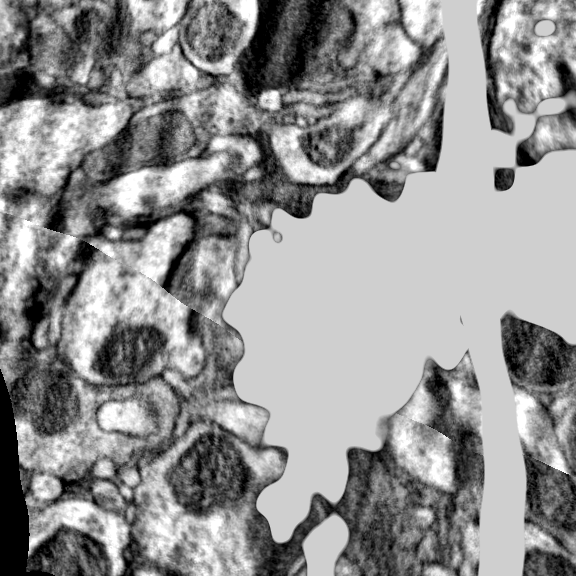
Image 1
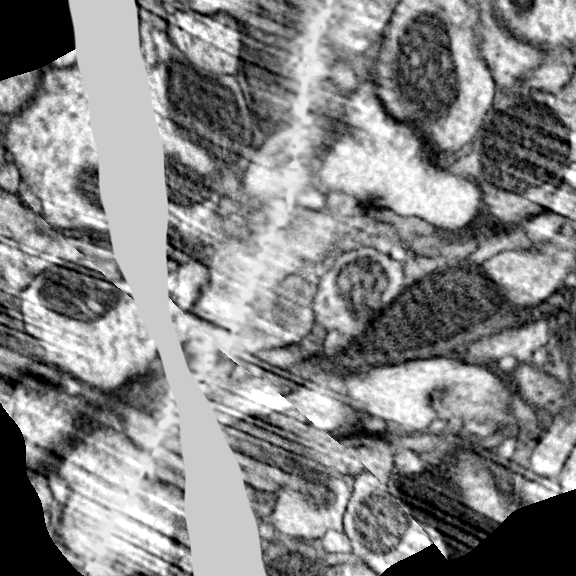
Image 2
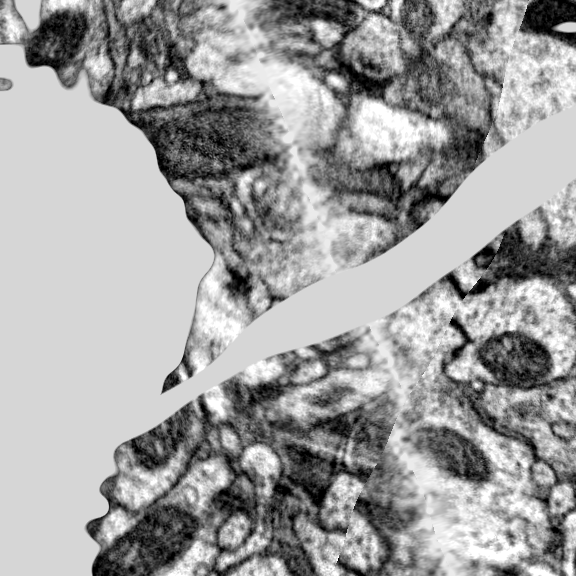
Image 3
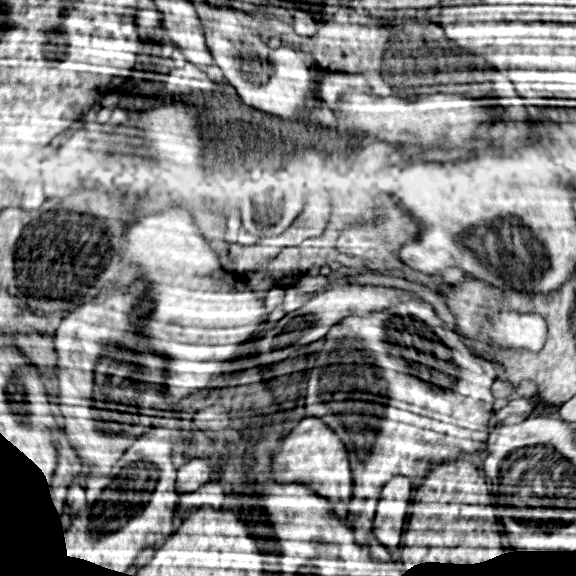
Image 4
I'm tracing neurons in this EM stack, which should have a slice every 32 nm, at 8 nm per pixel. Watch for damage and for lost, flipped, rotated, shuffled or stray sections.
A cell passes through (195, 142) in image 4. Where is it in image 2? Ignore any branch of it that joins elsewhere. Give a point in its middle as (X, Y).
(527, 277)

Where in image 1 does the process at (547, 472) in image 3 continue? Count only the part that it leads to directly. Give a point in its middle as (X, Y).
(130, 477)

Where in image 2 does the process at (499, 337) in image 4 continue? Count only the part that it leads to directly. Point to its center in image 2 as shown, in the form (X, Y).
(33, 244)

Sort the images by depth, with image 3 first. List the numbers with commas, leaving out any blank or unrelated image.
3, 2, 4, 1

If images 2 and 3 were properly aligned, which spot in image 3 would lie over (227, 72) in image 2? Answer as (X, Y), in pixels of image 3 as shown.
(348, 475)

